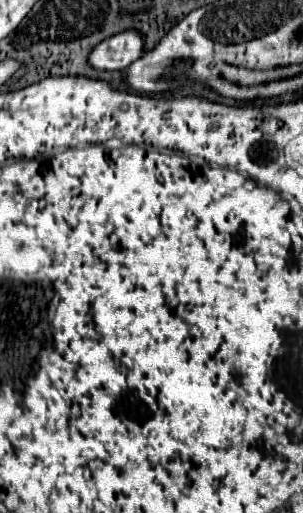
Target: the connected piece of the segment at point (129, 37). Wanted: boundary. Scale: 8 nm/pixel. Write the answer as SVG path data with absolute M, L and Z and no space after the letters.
M121 32L119 36L111 36L97 44L89 54L89 66L95 70L125 70L133 60L137 60L143 52L143 38L133 32Z

